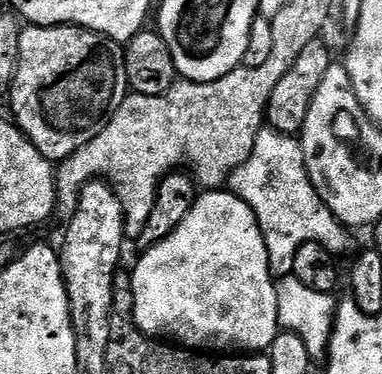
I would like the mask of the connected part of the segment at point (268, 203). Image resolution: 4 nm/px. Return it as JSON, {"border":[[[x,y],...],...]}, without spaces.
{"border":[[[261,129],[250,158],[231,173],[226,186],[254,210],[266,242],[268,269],[274,278],[292,275],[294,254],[305,244],[319,244],[337,258],[353,255],[359,249],[357,235],[337,219],[314,190],[297,137]]]}

